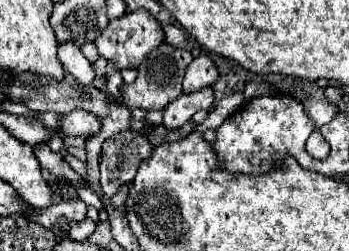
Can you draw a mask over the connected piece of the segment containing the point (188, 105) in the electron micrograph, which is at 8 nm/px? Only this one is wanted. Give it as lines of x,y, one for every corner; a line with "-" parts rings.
205,86
203,90
199,92
193,92
193,94
183,94
179,98
175,98
175,102
171,102
163,116
165,116
165,126
175,130
179,126
183,126
185,122
191,120
191,116
199,110
209,110
213,106
213,88
211,86

